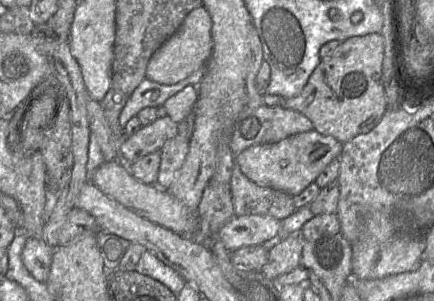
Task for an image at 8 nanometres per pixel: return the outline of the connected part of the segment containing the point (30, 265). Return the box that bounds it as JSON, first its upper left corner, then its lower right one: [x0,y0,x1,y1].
[21,237,53,282]

